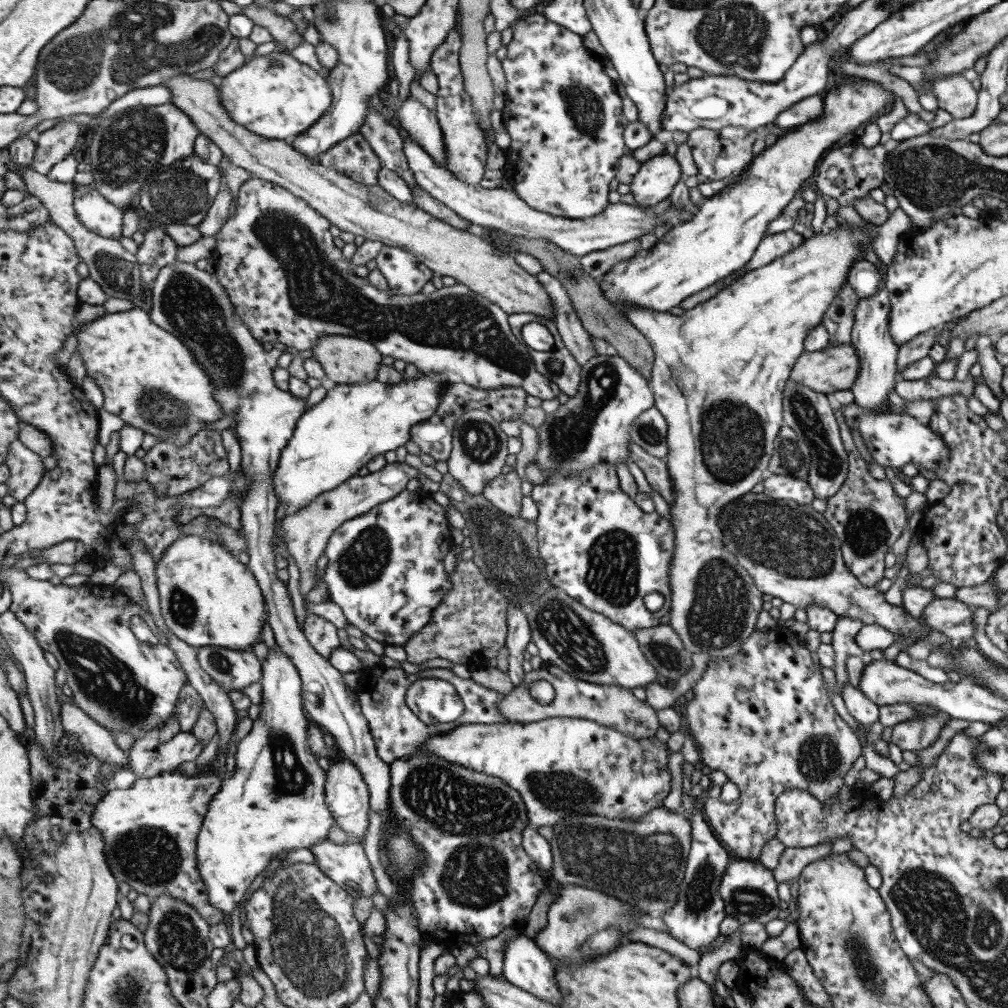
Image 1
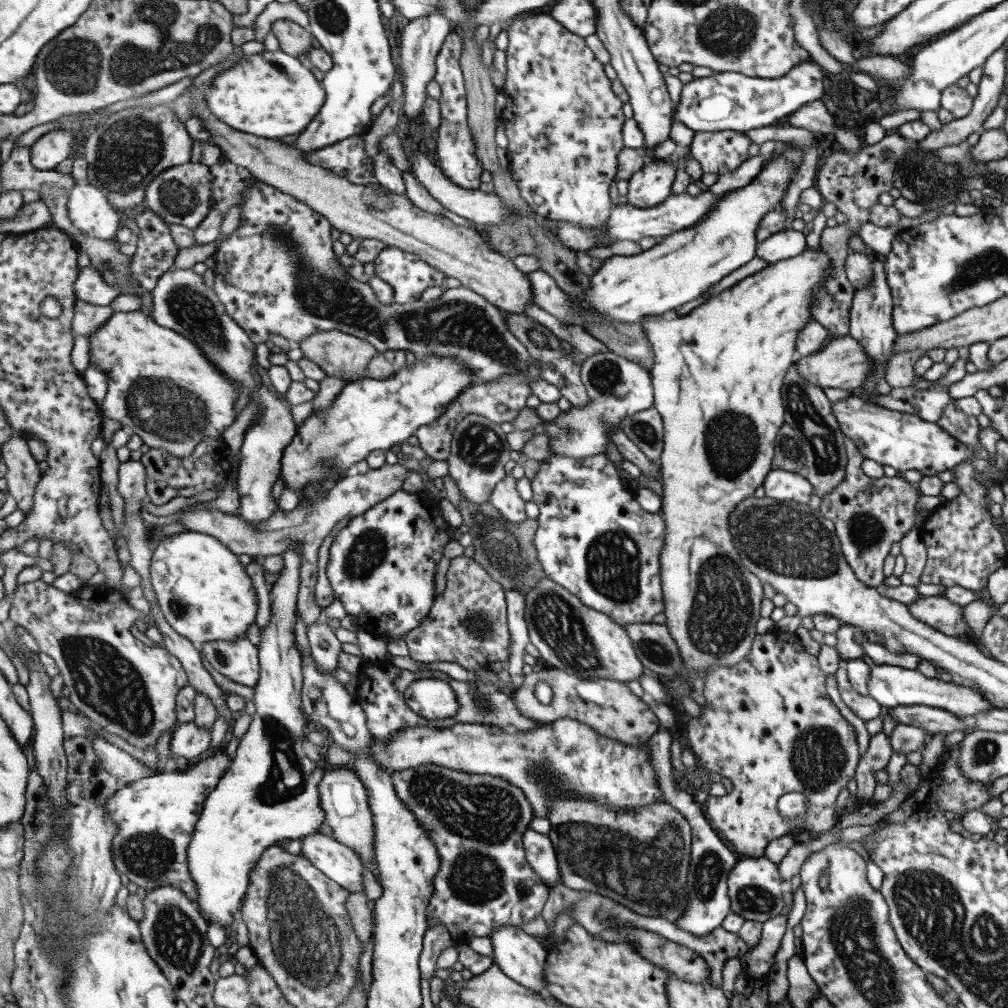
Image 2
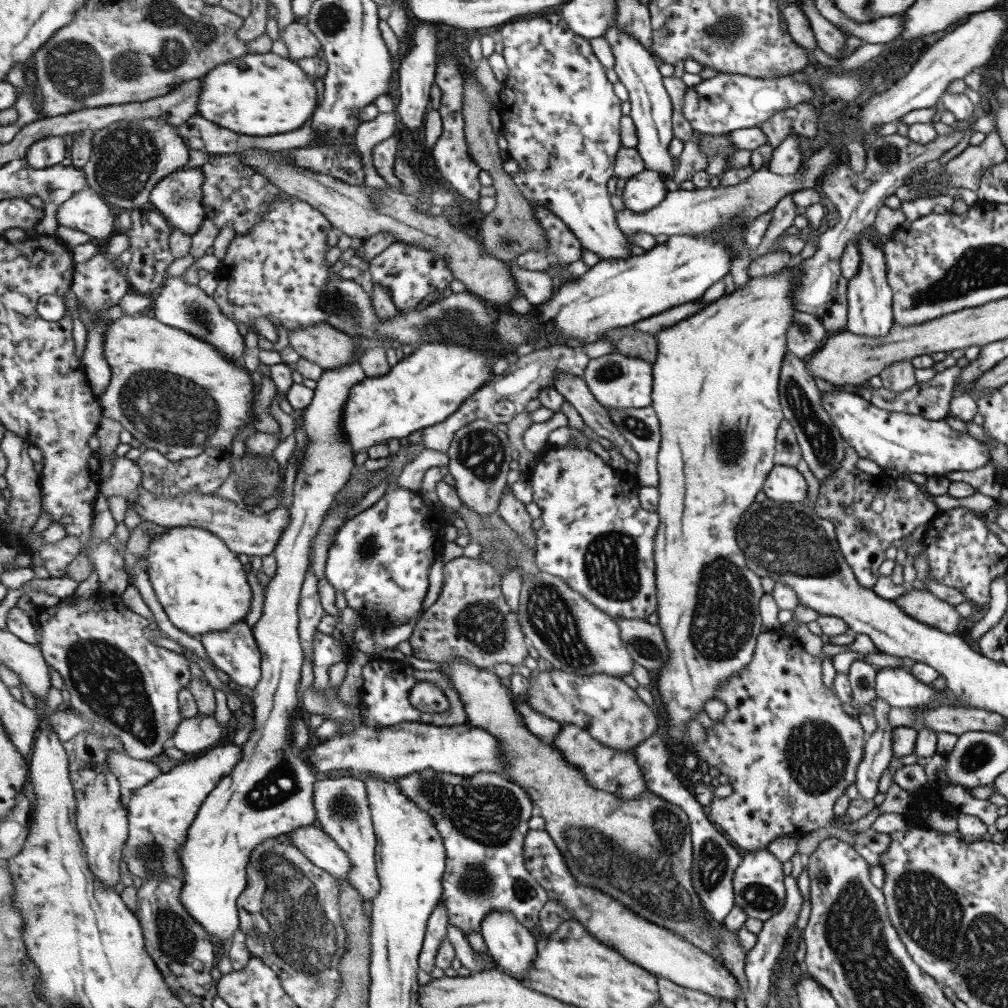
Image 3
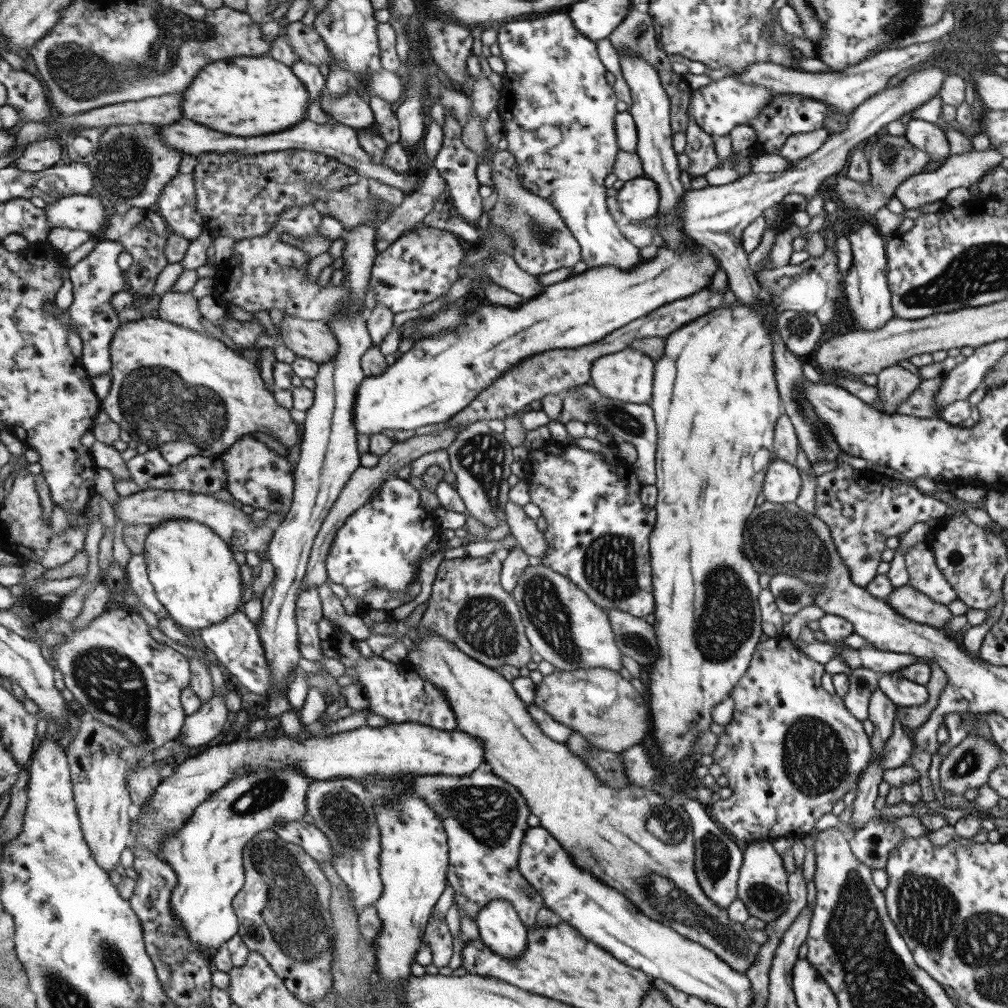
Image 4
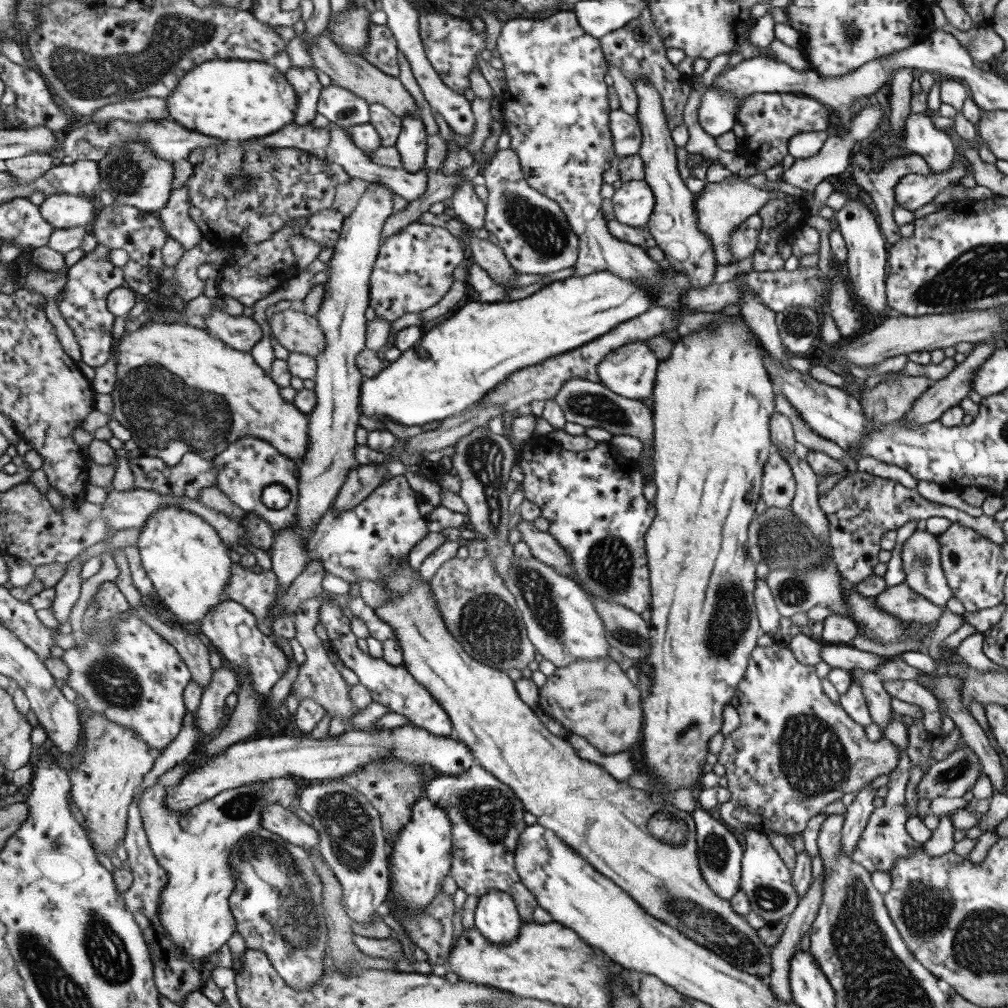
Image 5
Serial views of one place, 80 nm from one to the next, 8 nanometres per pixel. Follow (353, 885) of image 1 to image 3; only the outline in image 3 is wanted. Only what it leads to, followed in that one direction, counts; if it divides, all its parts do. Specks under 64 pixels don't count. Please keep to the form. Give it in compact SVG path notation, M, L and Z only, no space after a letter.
M304 826L296 832L287 833L279 837L281 842L292 840L305 856L321 868L328 870L335 878L348 881L348 874L352 867L349 855L343 850L324 829L315 826Z

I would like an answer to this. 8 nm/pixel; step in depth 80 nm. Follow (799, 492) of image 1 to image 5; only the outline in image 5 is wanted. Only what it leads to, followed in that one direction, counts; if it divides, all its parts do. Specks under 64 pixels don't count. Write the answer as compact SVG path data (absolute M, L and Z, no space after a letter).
M770 452L763 464L760 498L765 507L785 508L793 500L795 481L791 468L777 452Z

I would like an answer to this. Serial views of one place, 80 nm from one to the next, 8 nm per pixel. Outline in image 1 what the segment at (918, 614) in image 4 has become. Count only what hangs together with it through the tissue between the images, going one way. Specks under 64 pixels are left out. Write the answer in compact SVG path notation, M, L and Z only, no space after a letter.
M935 597L921 610L920 616L925 619L927 628L945 634L953 647L971 643L974 631L973 608L955 598Z

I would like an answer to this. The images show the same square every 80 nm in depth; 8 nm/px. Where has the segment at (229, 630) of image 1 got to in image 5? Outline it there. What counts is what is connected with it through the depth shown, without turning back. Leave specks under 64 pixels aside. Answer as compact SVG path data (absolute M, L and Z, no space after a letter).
M183 508L157 510L141 529L139 549L143 566L155 585L158 600L183 623L203 622L221 606L221 602L229 600L225 586L233 566L229 556L231 549L217 530L195 512Z

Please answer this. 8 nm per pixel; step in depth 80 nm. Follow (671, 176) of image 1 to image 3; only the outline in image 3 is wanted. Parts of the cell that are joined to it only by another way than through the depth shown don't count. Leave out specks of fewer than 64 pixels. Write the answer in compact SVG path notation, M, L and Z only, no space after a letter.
M643 170L625 180L621 192L624 208L645 212L657 206L668 193L664 178L655 170Z

